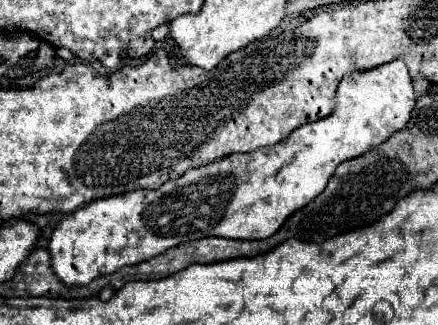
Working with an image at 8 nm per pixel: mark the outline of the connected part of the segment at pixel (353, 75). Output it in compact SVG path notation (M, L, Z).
M393 60L371 70L353 70L343 76L335 90L333 112L317 122L299 126L279 144L255 152L235 152L225 156L223 160L205 164L201 168L193 168L177 180L165 182L157 190L135 190L101 198L67 214L51 234L51 268L65 286L85 286L99 276L113 274L123 266L141 264L183 242L207 236L235 240L265 240L281 228L287 216L291 216L295 210L303 208L319 192L323 192L323 186L341 162L365 154L367 150L383 144L393 132L405 128L413 106L413 84L407 66L401 60Z

